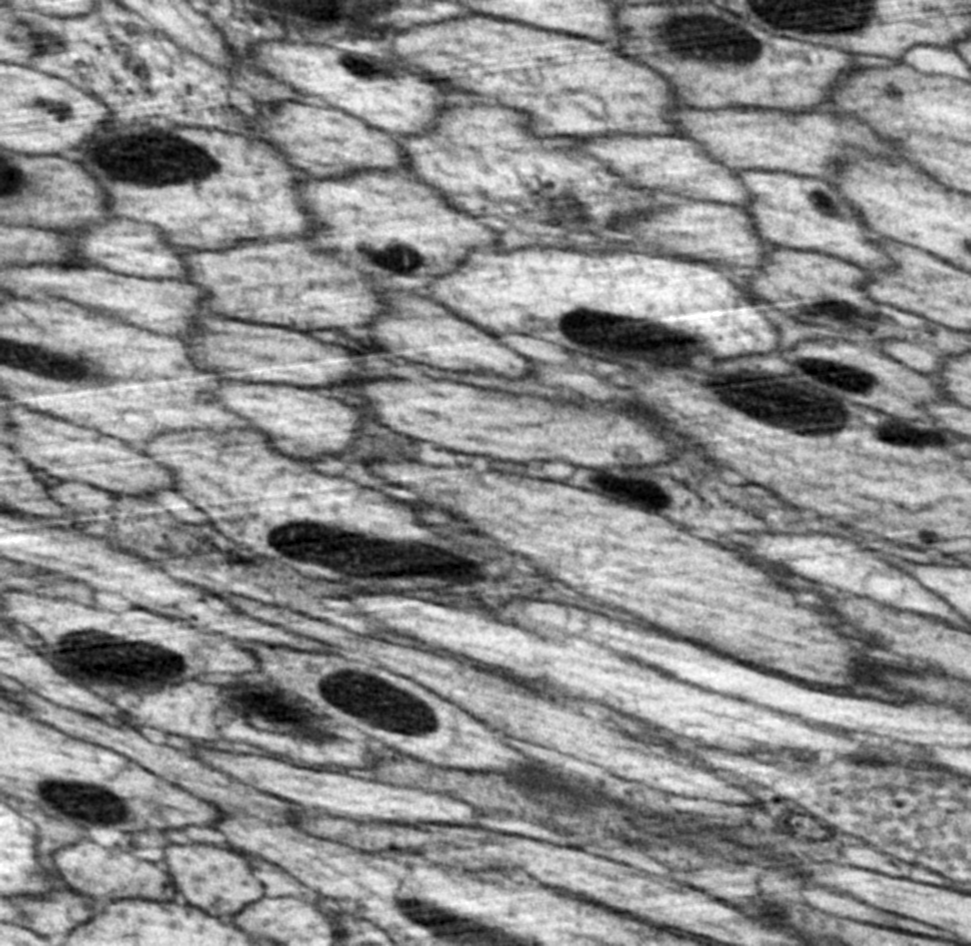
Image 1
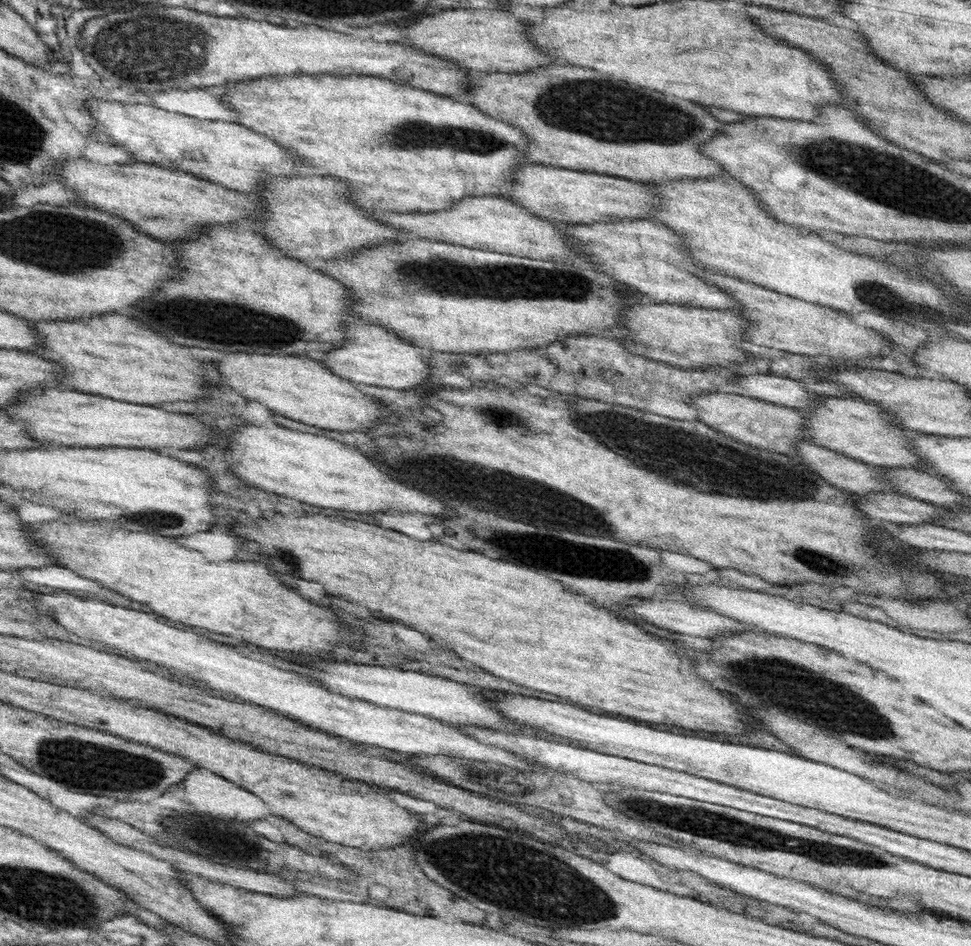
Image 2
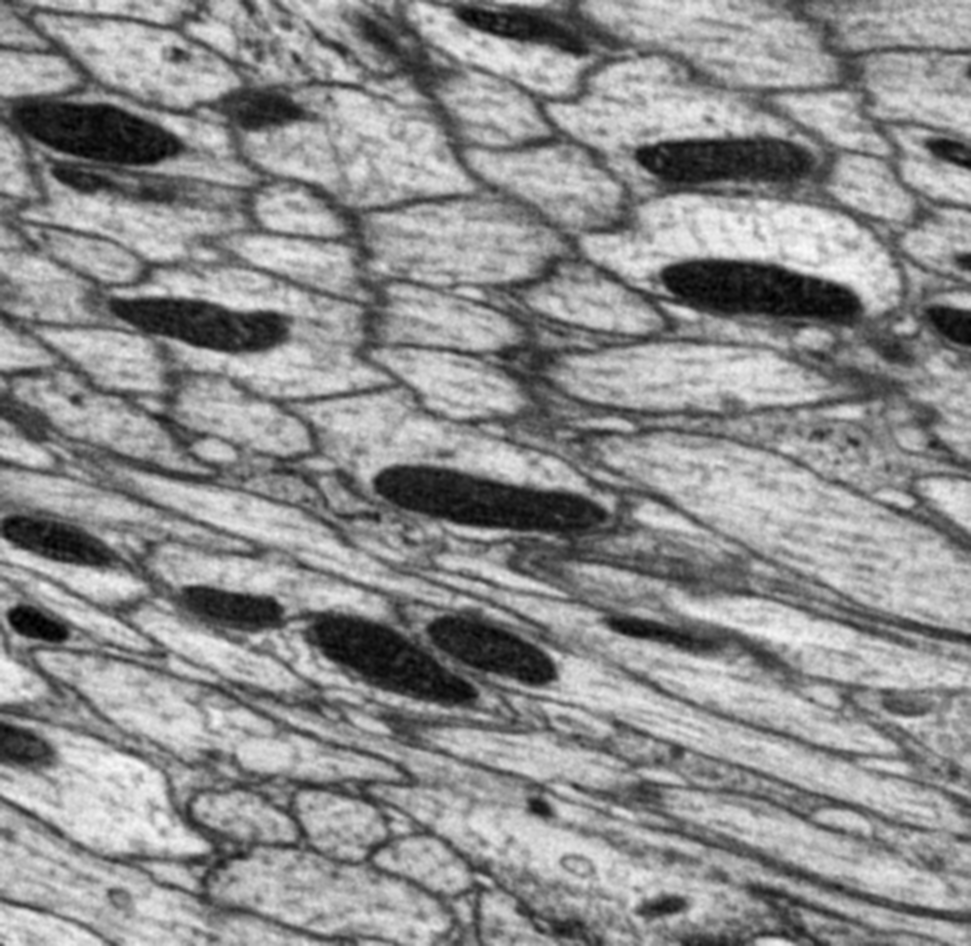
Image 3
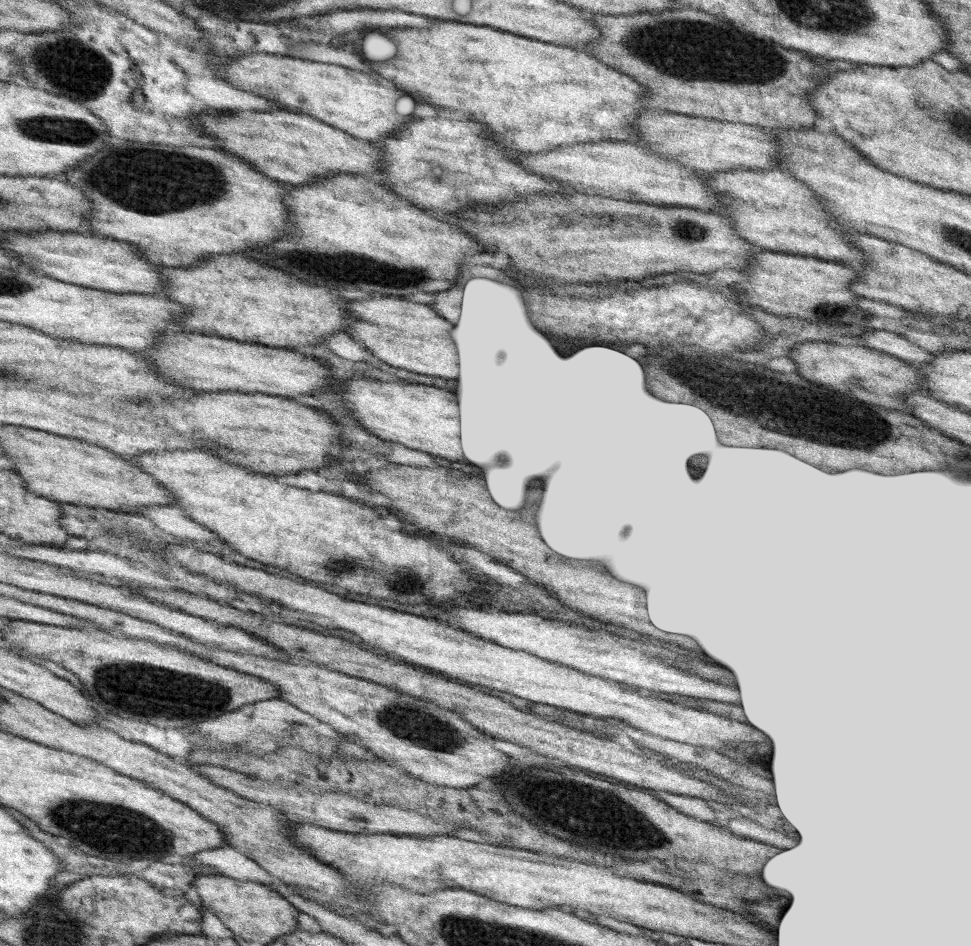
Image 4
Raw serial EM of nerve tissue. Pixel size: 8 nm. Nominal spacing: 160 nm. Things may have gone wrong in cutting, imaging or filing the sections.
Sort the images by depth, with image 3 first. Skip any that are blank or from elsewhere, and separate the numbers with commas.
3, 1, 4, 2

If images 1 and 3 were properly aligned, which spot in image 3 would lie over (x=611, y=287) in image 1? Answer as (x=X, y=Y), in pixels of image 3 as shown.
(x=715, y=233)

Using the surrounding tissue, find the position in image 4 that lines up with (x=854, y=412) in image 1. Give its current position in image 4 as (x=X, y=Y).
(x=891, y=423)

